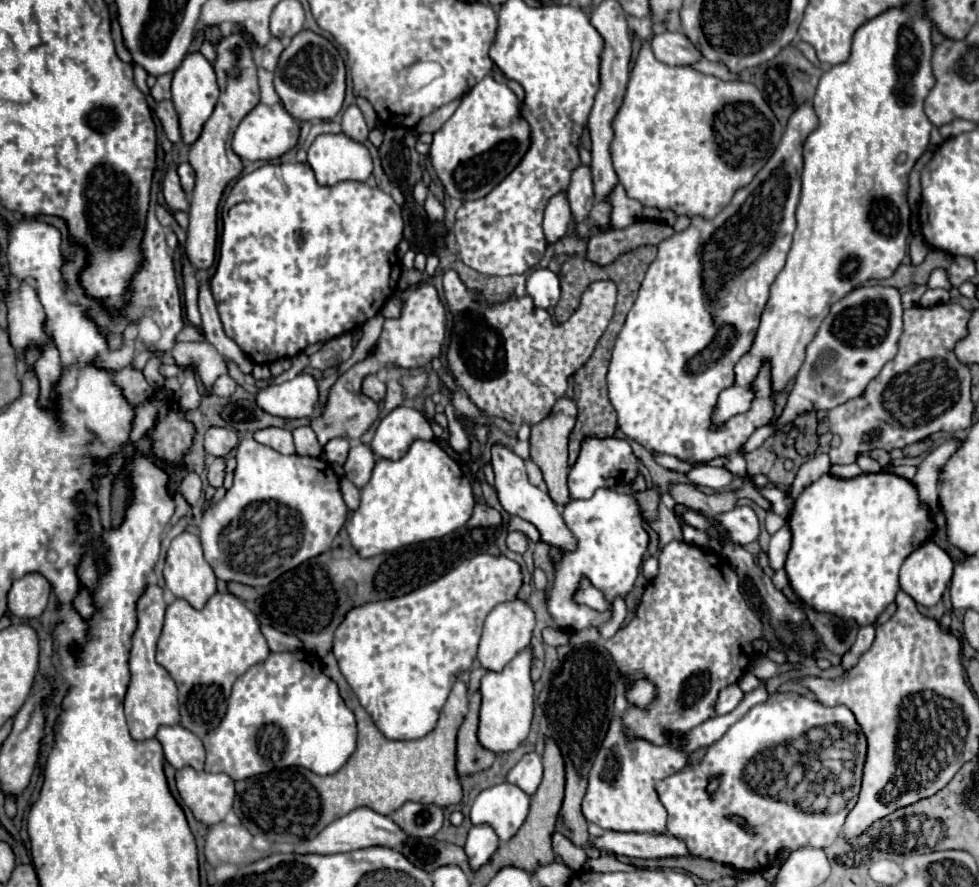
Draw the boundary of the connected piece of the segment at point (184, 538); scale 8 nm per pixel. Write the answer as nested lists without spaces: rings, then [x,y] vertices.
[[[188,531],[180,533],[168,553],[166,553],[166,563],[164,563],[164,581],[166,587],[180,599],[186,599],[194,609],[202,609],[208,601],[208,597],[212,597],[216,593],[216,575],[212,571],[212,567],[206,563],[204,555],[202,555],[202,545],[200,539]]]

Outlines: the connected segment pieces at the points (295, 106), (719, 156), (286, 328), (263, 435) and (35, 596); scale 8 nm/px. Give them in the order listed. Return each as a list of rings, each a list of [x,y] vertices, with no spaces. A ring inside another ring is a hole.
[[[308,29],[290,39],[274,71],[274,87],[286,111],[298,121],[334,119],[342,109],[346,93],[346,71],[338,49],[322,35]]]
[[[650,37],[644,39],[638,59],[630,71],[630,81],[622,105],[612,121],[612,129],[612,165],[628,197],[638,199],[646,207],[672,209],[676,215],[702,215],[706,219],[716,217],[716,213],[728,205],[736,189],[752,181],[752,177],[766,165],[782,137],[782,127],[756,85],[742,81],[722,81],[692,67],[664,65],[654,57]],[[734,103],[748,103],[754,117],[746,117],[750,113],[748,107],[734,109]]]
[[[278,163],[278,165],[262,165],[256,171],[242,175],[236,185],[232,187],[224,209],[222,209],[222,243],[220,243],[220,259],[216,273],[212,277],[212,295],[218,305],[218,313],[224,325],[226,335],[240,345],[244,353],[248,353],[254,363],[272,363],[282,357],[294,357],[302,349],[316,345],[320,341],[334,339],[342,333],[348,333],[360,325],[364,325],[370,317],[380,313],[386,299],[392,295],[392,275],[394,275],[394,289],[400,279],[400,267],[396,259],[396,247],[402,241],[402,213],[392,195],[382,193],[378,187],[372,189],[366,183],[360,181],[342,181],[332,187],[322,187],[316,183],[312,167],[308,163]]]
[[[268,427],[268,429],[260,429],[254,433],[254,439],[262,445],[268,445],[272,449],[276,449],[282,455],[292,455],[294,453],[294,441],[292,441],[292,433],[288,429],[278,429],[278,427]]]
[[[28,573],[16,579],[8,593],[8,609],[16,617],[34,619],[42,615],[50,597],[50,583],[40,573]]]

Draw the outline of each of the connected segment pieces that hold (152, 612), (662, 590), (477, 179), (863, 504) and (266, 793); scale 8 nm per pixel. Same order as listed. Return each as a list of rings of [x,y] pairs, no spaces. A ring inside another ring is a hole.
[[[148,585],[146,593],[138,601],[138,627],[132,635],[132,651],[130,651],[130,673],[132,681],[128,685],[128,693],[124,699],[124,711],[130,735],[136,741],[144,741],[156,735],[160,725],[176,725],[180,723],[178,713],[178,689],[170,673],[156,663],[156,641],[162,631],[166,603],[162,597],[162,589],[158,585]]]
[[[672,541],[660,551],[658,561],[660,571],[646,587],[636,617],[604,645],[612,653],[612,659],[622,675],[626,675],[630,681],[648,679],[656,687],[656,697],[644,709],[628,705],[624,711],[622,721],[626,735],[640,737],[652,745],[668,745],[672,735],[684,735],[686,731],[714,717],[718,693],[724,687],[738,683],[740,675],[746,673],[748,665],[756,659],[752,639],[762,637],[762,623],[742,599],[734,569],[720,555],[702,551],[700,547],[684,541]]]
[[[486,75],[470,95],[462,99],[456,113],[434,133],[430,147],[432,169],[440,177],[446,195],[470,201],[486,197],[522,161],[530,145],[530,125],[520,113],[516,93]]]
[[[824,473],[818,481],[810,483],[800,495],[798,499],[794,501],[794,507],[792,507],[792,513],[790,513],[790,531],[792,531],[792,545],[790,545],[790,551],[788,551],[788,557],[786,557],[786,577],[788,577],[788,583],[792,587],[792,591],[798,595],[798,599],[806,605],[810,605],[812,609],[820,611],[820,613],[828,613],[828,615],[836,615],[836,617],[842,617],[842,619],[852,619],[856,621],[858,625],[872,625],[876,623],[878,615],[894,601],[896,593],[898,593],[898,571],[900,571],[900,565],[904,563],[904,559],[914,551],[918,549],[920,545],[924,545],[928,539],[932,539],[932,531],[934,531],[934,523],[930,519],[930,513],[926,507],[920,507],[920,501],[918,501],[918,493],[916,493],[916,487],[904,479],[904,477],[898,477],[894,473],[862,473],[858,477],[852,477],[852,479],[840,479],[840,477],[834,477],[830,473]]]
[[[334,655],[322,659],[324,673],[334,679],[340,687],[344,703],[354,711],[358,723],[358,743],[346,765],[334,773],[320,777],[304,767],[278,769],[266,775],[256,775],[246,779],[246,789],[242,793],[242,805],[246,815],[260,827],[262,833],[270,835],[266,839],[276,843],[302,843],[308,837],[316,837],[328,823],[356,807],[370,807],[380,815],[390,815],[406,801],[432,803],[438,807],[448,807],[460,803],[462,785],[456,773],[456,733],[462,725],[464,713],[468,713],[468,691],[462,681],[456,681],[448,701],[440,713],[438,725],[422,739],[414,741],[390,741],[386,739],[370,715],[358,703],[350,685],[338,669]]]

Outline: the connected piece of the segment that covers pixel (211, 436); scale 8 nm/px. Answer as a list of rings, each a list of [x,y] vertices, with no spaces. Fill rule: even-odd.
[[[210,427],[204,435],[204,449],[214,457],[226,457],[238,445],[238,435],[232,427]]]

